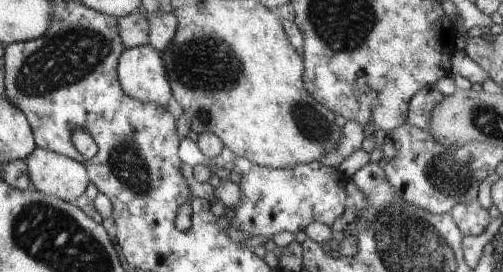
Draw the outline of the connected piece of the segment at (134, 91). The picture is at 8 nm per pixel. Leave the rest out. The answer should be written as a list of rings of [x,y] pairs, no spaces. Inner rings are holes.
[[[150,44],[126,48],[117,65],[117,77],[126,95],[144,103],[168,105],[172,81],[166,77],[162,52]]]

